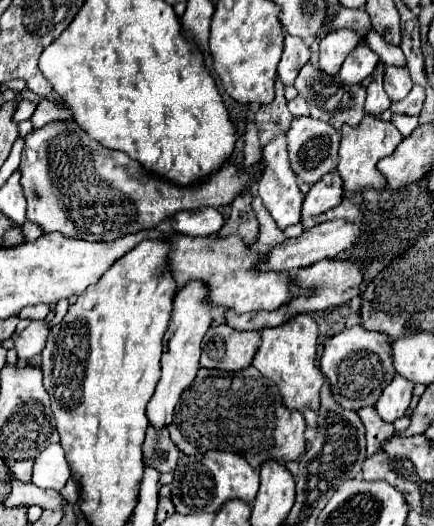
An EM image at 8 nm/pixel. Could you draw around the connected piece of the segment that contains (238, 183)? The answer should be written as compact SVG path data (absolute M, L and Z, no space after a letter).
M74 121L34 129L24 139L20 183L28 203L28 221L40 225L46 233L58 231L66 237L88 241L114 241L140 229L152 229L184 209L226 207L262 171L260 163L250 169L226 165L200 185L178 187L148 175L126 153L100 147Z

